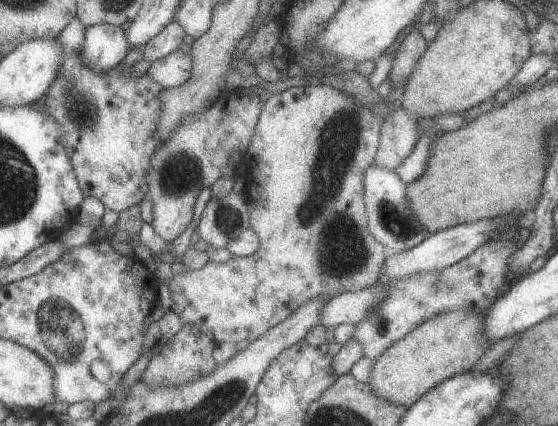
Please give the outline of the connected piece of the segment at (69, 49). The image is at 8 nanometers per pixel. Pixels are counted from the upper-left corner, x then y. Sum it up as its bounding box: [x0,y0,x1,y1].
[47,17,165,213]

